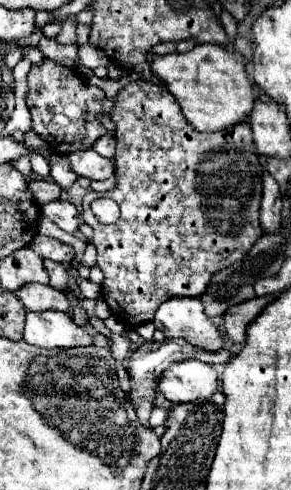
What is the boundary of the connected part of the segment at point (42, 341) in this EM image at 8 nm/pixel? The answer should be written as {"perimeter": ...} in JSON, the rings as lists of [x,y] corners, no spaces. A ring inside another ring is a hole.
{"perimeter":[[[38,311],[26,313],[24,341],[36,347],[82,347],[92,345],[92,337],[84,327],[78,327],[68,313]]]}

